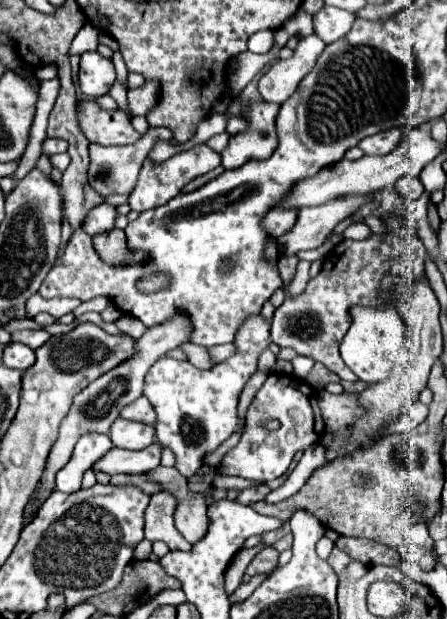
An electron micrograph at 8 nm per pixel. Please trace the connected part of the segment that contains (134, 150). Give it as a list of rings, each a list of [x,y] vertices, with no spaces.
[[[150,128],[136,144],[130,146],[100,146],[100,144],[90,144],[90,168],[88,168],[88,182],[90,186],[102,194],[130,194],[138,182],[138,174],[142,168],[142,162],[146,158],[146,150],[152,150],[152,146],[158,140],[170,140],[172,132],[168,128]]]

